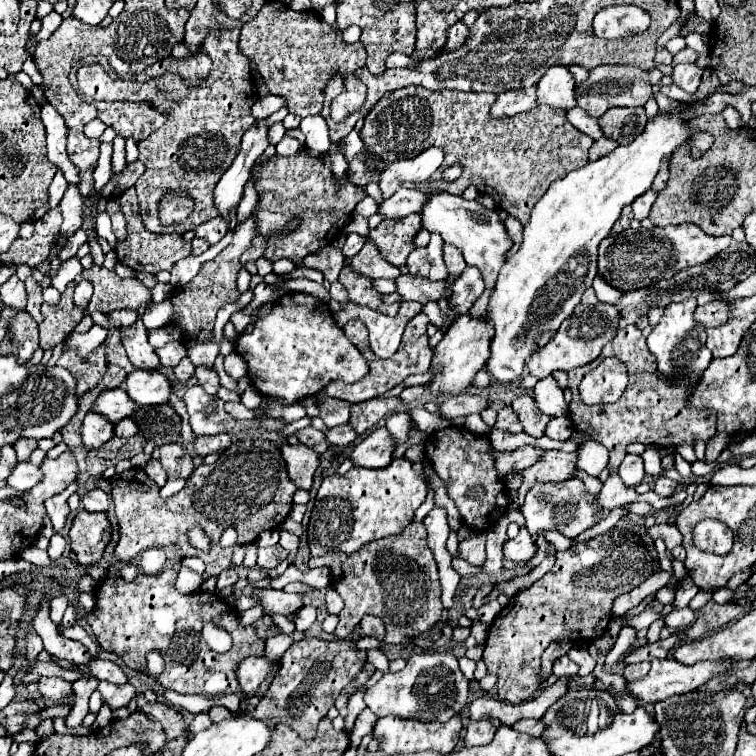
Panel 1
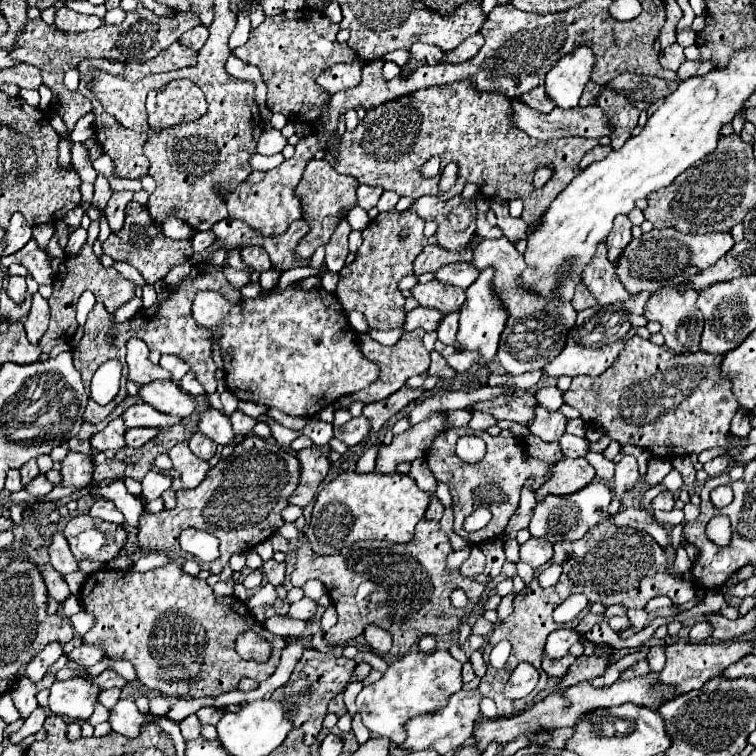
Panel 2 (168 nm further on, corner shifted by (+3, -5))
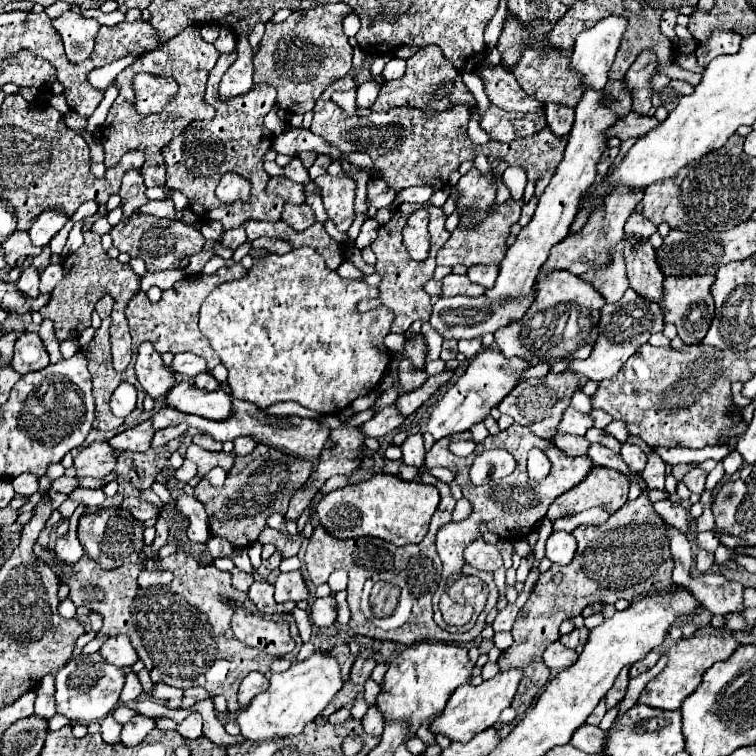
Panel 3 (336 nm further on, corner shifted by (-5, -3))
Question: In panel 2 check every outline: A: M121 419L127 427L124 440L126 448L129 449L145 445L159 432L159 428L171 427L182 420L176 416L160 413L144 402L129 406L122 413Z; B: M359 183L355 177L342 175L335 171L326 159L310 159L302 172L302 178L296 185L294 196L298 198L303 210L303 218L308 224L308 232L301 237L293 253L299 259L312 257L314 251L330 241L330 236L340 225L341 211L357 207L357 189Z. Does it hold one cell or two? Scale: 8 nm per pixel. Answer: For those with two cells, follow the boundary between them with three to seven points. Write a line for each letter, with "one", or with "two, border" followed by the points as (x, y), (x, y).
A: two, border (127, 428), (143, 427), (158, 428)
B: one

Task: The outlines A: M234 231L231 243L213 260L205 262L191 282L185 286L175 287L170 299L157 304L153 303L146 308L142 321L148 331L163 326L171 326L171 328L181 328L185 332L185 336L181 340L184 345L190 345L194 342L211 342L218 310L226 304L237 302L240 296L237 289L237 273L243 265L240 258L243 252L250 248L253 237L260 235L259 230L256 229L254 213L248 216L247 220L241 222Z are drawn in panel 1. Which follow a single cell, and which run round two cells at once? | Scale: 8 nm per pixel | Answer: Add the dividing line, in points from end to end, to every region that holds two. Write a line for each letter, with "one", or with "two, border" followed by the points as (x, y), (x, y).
A: two, border (170, 299), (174, 313), (166, 325)

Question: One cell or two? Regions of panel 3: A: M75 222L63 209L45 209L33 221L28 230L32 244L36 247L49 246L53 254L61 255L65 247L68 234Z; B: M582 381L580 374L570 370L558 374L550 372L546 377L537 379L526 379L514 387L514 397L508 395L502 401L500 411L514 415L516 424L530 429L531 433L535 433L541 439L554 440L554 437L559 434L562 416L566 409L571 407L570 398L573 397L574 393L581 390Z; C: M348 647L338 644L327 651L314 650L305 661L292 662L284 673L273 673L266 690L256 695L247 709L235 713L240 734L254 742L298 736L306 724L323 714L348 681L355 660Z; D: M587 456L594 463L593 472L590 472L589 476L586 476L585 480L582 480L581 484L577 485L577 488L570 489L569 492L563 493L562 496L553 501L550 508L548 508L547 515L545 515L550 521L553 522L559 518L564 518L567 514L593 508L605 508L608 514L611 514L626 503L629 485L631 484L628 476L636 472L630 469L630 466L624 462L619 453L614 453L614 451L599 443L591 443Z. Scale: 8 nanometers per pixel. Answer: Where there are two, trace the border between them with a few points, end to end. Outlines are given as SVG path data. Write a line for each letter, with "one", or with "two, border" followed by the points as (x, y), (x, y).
A: two, border (69, 216), (65, 224), (48, 241), (49, 245)
B: one
C: two, border (329, 650), (340, 666), (342, 677), (345, 680)
D: two, border (595, 466), (611, 468), (627, 476)

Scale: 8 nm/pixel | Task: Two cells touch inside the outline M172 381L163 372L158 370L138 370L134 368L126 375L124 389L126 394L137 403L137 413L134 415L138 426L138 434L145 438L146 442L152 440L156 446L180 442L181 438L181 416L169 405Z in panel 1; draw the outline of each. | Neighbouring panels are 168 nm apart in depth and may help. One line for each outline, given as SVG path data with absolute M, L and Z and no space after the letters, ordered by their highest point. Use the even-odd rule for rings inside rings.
M134 368L126 375L124 389L137 407L147 407L168 404L172 386L172 381L159 369L150 371Z
M169 403L138 407L134 420L139 436L145 438L146 442L152 440L156 446L161 447L181 440L182 418Z

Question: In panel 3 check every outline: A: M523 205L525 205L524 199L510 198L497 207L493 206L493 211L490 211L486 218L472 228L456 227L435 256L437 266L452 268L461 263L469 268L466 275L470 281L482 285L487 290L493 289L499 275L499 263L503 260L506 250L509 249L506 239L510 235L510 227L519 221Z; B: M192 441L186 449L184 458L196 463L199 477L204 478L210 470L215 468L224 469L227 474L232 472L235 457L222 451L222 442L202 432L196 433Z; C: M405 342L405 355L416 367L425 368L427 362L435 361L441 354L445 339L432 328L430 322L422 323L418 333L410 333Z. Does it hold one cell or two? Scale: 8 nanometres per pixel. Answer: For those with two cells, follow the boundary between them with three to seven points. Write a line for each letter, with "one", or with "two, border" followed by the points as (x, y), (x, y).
A: two, border (498, 264), (473, 264), (469, 268)
B: two, border (193, 442), (207, 450), (221, 451)
C: two, border (408, 339), (416, 335), (423, 337), (426, 362)

